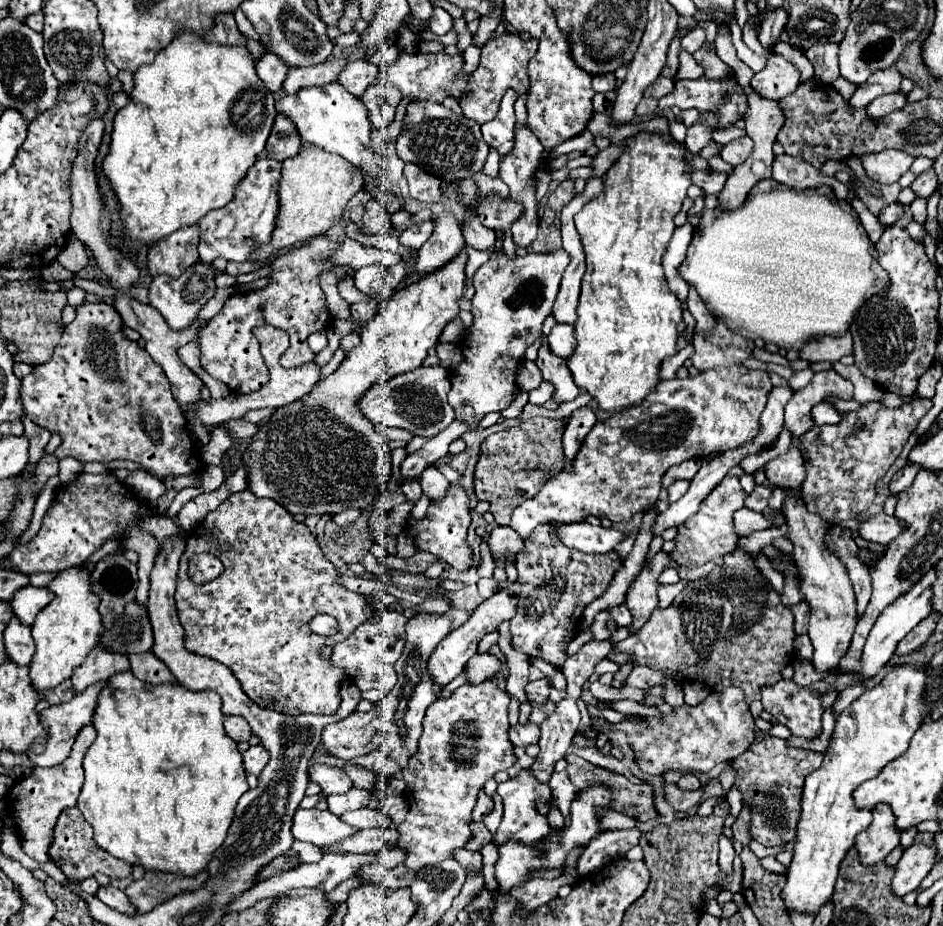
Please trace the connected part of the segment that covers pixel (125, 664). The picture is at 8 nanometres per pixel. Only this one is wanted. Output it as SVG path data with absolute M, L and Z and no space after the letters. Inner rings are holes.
M94 648L86 656L86 662L82 666L78 666L78 670L74 668L72 690L74 690L74 694L80 694L90 684L106 682L110 678L110 674L126 672L126 670L130 670L130 662L126 656L112 654L104 648Z

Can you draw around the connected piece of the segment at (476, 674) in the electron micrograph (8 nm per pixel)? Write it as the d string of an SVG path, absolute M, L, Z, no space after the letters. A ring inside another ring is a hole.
M476 654L468 664L466 664L466 674L468 674L468 684L480 684L490 676L496 676L500 670L500 660L492 654Z

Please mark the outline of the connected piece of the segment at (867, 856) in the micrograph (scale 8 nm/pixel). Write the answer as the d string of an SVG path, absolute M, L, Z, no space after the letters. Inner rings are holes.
M878 806L874 810L874 820L856 838L856 850L864 866L874 866L882 862L900 842L900 832L894 826L894 814L888 806Z

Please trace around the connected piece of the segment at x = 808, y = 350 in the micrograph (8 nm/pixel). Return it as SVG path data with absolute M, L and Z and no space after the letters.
M822 336L822 338L812 338L812 342L806 342L804 348L800 350L800 358L808 362L836 362L842 356L852 354L852 336Z

